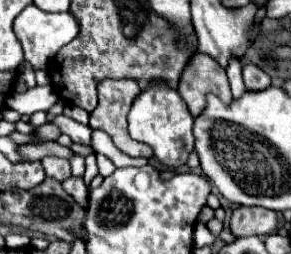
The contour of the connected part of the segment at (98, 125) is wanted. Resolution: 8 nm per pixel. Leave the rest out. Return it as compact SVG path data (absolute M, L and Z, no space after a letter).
M103 81L99 85L99 105L91 113L89 127L105 131L117 149L131 157L153 157L151 149L139 141L131 141L127 133L127 113L139 95L137 81Z

